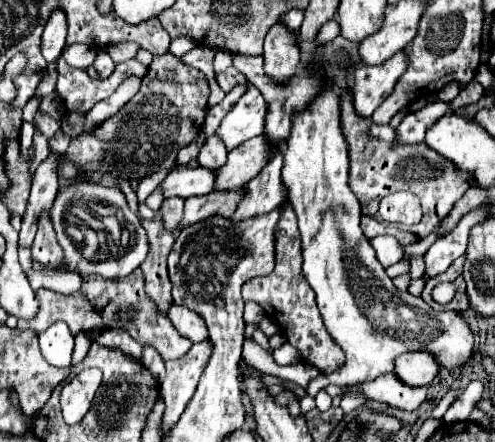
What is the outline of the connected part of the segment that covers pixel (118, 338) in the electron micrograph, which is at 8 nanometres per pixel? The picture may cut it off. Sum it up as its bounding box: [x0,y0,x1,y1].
[98,328,142,358]

